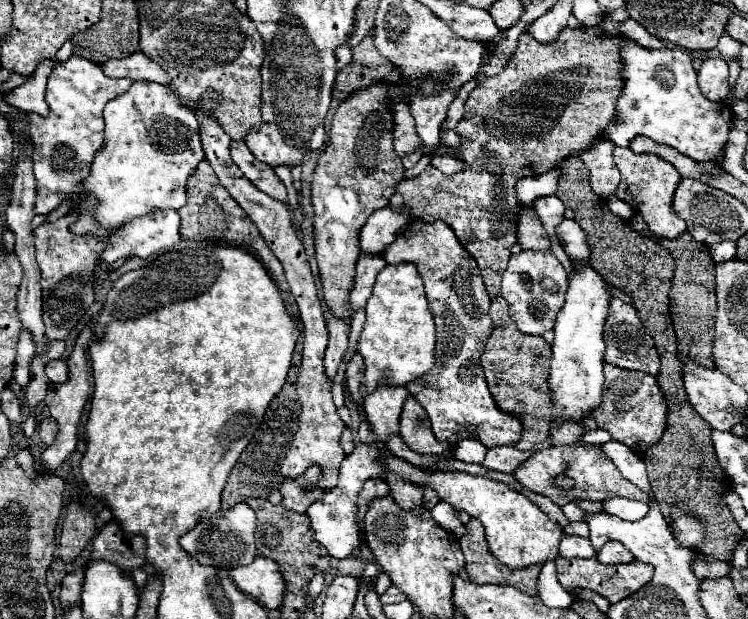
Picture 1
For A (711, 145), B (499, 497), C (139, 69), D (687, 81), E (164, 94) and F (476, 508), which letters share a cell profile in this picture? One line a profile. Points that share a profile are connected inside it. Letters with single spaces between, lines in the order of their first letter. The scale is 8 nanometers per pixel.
A D
B F
C
E

